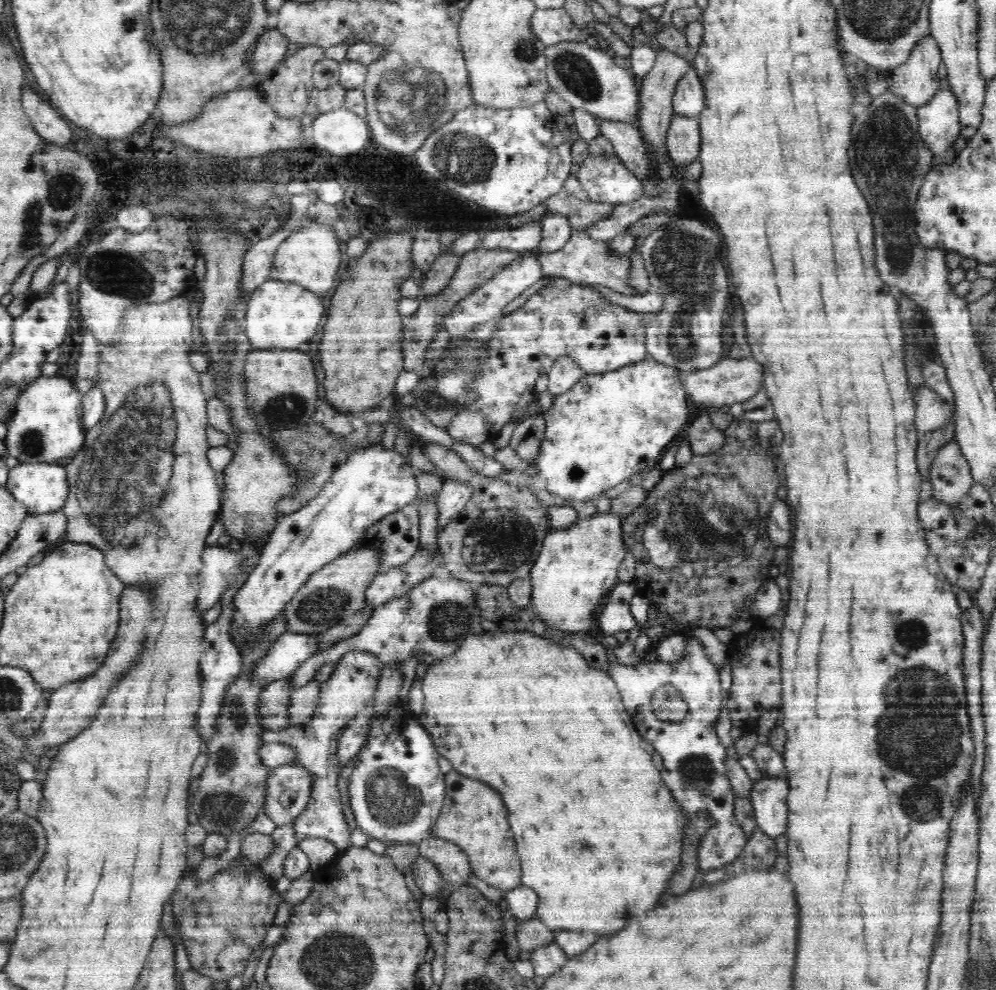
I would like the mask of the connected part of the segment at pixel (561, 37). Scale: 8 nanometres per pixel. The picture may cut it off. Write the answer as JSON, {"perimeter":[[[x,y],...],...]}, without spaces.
{"perimeter":[[[537,8],[530,27],[545,46],[582,40],[580,29],[564,8]]]}

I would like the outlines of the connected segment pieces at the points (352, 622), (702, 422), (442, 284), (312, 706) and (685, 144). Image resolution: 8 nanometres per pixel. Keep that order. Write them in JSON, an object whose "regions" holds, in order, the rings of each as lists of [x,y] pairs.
{"regions":[[[[367,603],[362,610],[354,613],[340,624],[334,625],[330,629],[316,634],[319,638],[317,652],[328,650],[333,643],[359,633],[363,626],[368,622],[371,612],[374,609],[375,607],[372,604]]],[[[710,413],[696,418],[686,427],[685,433],[694,455],[709,455],[725,446],[725,436],[712,425]]],[[[447,250],[432,264],[432,270],[428,274],[421,274],[419,287],[422,298],[440,294],[448,286],[451,276],[454,276],[458,268],[461,256],[462,254],[452,254]]],[[[311,681],[291,692],[287,712],[289,714],[287,722],[289,722],[290,727],[295,726],[299,728],[310,720],[318,706],[320,685],[316,681]]],[[[673,115],[666,134],[666,150],[674,170],[682,170],[699,158],[701,142],[697,117]]]]}

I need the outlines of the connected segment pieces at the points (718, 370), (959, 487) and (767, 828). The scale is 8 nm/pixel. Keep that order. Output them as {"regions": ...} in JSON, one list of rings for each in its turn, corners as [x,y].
{"regions":[[[[728,357],[710,368],[690,372],[682,385],[686,389],[688,398],[698,403],[698,405],[713,410],[750,400],[756,392],[764,389],[764,376],[766,376],[766,367],[762,363],[756,362],[753,357],[739,360]]],[[[956,440],[938,451],[929,482],[932,483],[933,497],[949,506],[958,506],[970,492],[973,485],[971,469]]],[[[785,774],[753,782],[751,803],[759,829],[776,838],[787,832],[789,784]]]]}

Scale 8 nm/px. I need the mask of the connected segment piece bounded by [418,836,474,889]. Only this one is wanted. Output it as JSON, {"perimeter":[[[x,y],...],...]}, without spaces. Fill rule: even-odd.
{"perimeter":[[[429,836],[419,845],[419,856],[435,863],[435,867],[444,875],[444,879],[464,887],[473,872],[469,865],[468,855],[453,842]]]}

